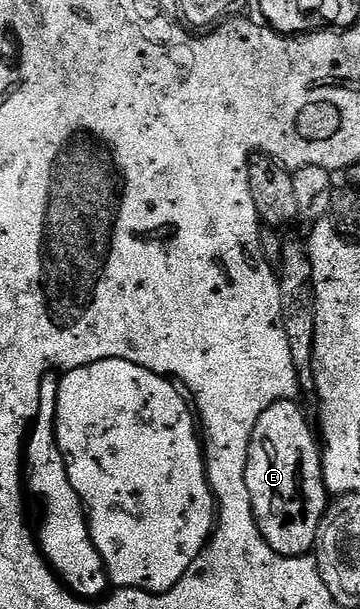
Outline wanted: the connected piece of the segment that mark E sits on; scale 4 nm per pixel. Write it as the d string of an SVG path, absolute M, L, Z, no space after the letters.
M289 405L271 408L257 421L257 425L253 427L245 469L247 495L251 499L251 512L255 514L259 535L267 543L268 549L283 561L299 559L310 553L329 502L327 486L323 484L323 460L316 432L315 435L311 432L310 425L297 410L287 406Z

